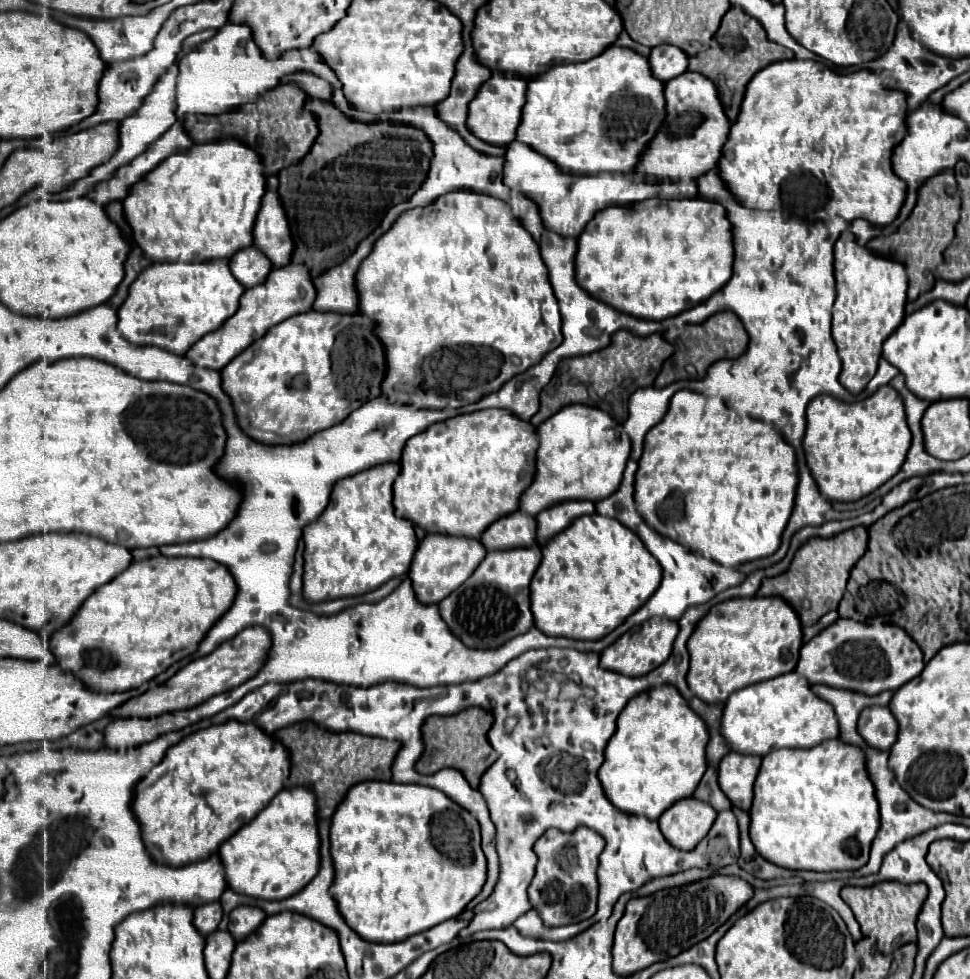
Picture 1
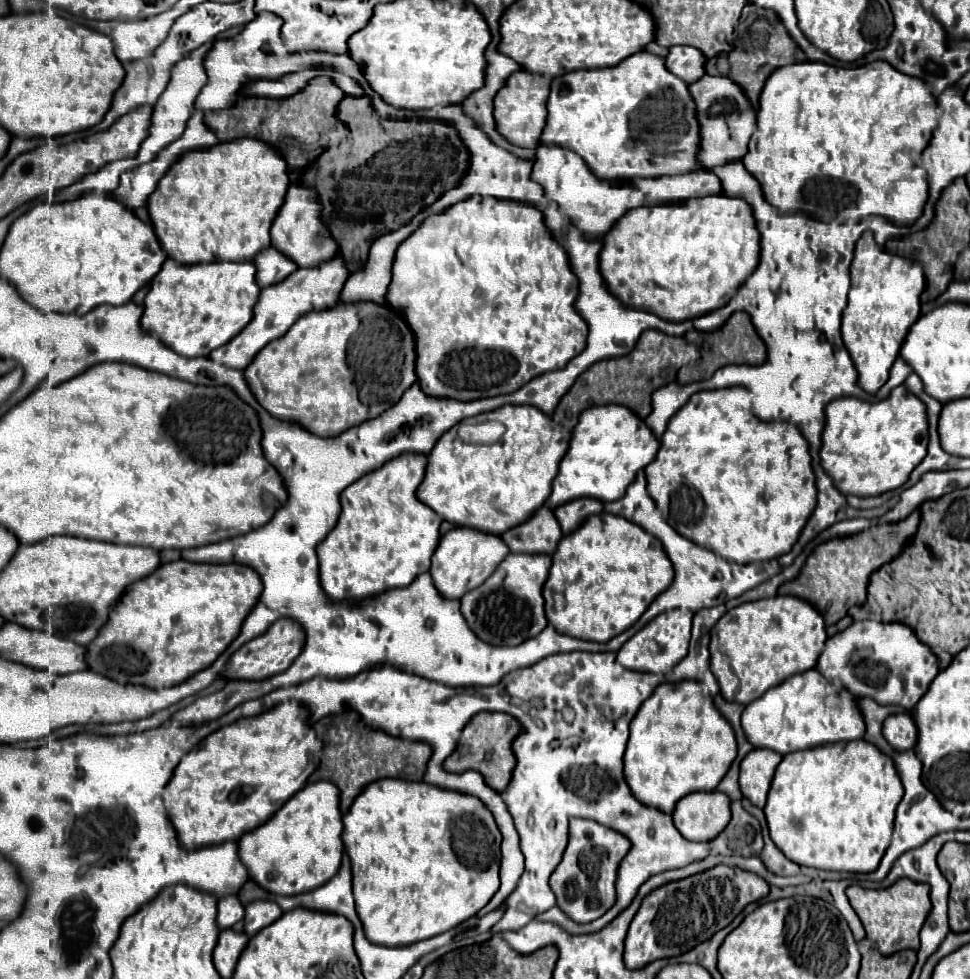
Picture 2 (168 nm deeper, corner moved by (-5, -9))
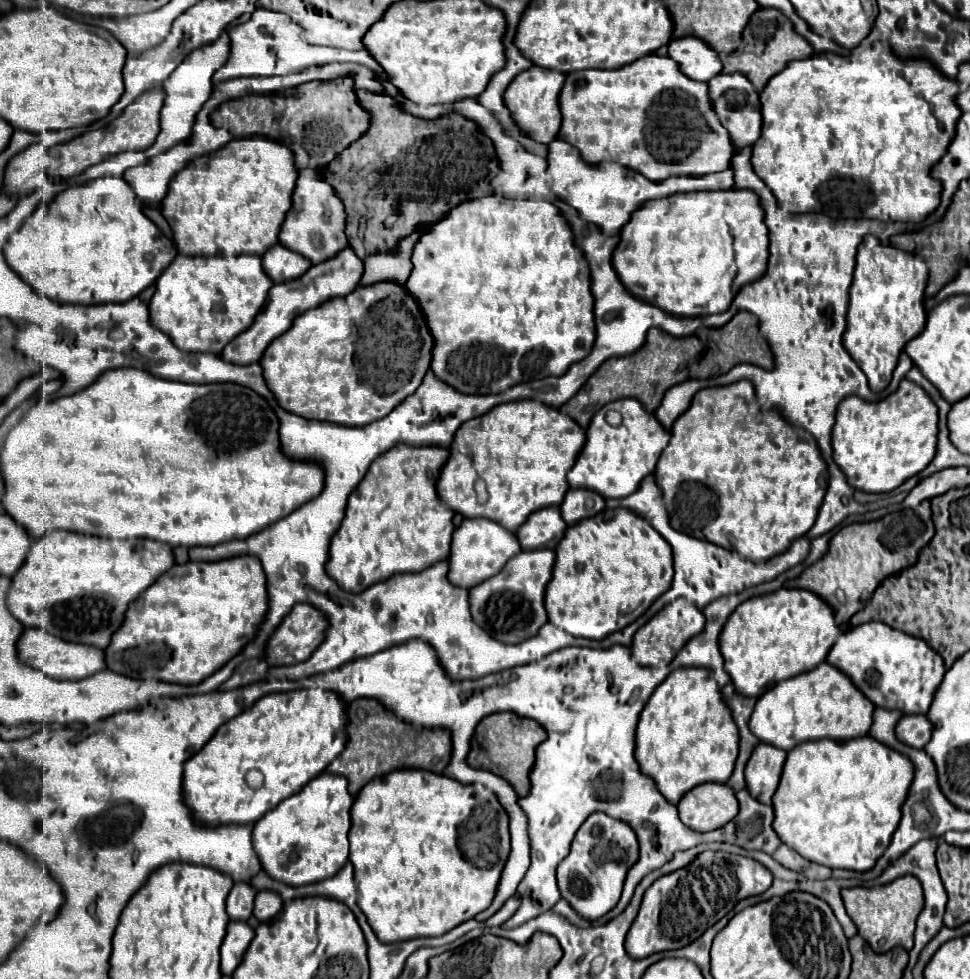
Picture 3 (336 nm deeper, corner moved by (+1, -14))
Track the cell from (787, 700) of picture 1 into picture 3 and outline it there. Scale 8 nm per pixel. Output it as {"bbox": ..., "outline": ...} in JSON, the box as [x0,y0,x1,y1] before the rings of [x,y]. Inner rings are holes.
{"bbox":[749,662,875,750],"outline":[[[823,662],[817,668],[783,680],[765,692],[765,696],[761,696],[755,704],[749,728],[761,742],[769,742],[783,750],[821,738],[843,742],[869,734],[873,724],[873,708],[875,704],[847,678],[847,674]]]}

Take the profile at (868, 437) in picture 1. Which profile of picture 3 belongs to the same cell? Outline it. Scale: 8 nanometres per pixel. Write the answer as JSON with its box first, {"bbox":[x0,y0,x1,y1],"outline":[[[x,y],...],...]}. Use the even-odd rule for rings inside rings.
{"bbox":[833,378,937,492],"outline":[[[907,378],[901,380],[893,394],[879,402],[849,396],[837,408],[833,458],[853,488],[865,492],[891,492],[933,460],[937,452],[937,424],[937,406],[921,386]]]}

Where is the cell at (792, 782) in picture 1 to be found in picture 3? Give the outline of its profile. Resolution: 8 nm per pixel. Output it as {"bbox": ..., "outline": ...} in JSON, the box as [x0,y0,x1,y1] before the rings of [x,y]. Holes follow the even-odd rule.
{"bbox":[773,736,913,872],"outline":[[[873,736],[847,742],[805,742],[787,752],[783,776],[773,796],[773,828],[787,846],[807,860],[865,872],[889,846],[901,820],[897,808],[905,804],[911,782],[913,762]]]}

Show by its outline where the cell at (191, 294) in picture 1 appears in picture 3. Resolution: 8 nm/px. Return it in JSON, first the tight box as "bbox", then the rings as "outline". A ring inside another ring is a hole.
{"bbox":[149,254,273,354],"outline":[[[179,254],[179,256],[169,264],[169,268],[159,276],[159,280],[157,280],[155,286],[157,286],[157,290],[155,290],[155,294],[153,294],[151,302],[149,302],[151,324],[157,326],[157,328],[161,328],[161,330],[175,342],[175,346],[179,346],[181,350],[219,354],[237,334],[241,334],[243,330],[247,330],[247,328],[253,324],[257,312],[263,308],[263,304],[265,304],[265,300],[267,300],[267,292],[269,292],[269,288],[273,286],[273,280],[265,274],[263,264],[261,264],[261,256],[183,256],[183,254]]]}

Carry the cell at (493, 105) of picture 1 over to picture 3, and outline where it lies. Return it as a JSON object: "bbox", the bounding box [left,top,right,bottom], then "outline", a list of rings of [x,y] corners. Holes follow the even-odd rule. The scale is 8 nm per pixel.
{"bbox":[505,66,565,144],"outline":[[[533,66],[525,72],[521,72],[507,88],[505,92],[505,104],[511,110],[513,118],[517,124],[537,142],[549,144],[557,138],[559,128],[561,128],[561,110],[559,110],[559,94],[561,94],[561,84],[565,82],[563,72],[547,70],[541,66]]]}

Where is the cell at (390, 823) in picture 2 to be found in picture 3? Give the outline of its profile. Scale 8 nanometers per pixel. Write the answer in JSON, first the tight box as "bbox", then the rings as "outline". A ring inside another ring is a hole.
{"bbox":[349,768,509,942],"outline":[[[403,768],[401,772],[389,772],[385,776],[373,778],[355,798],[351,808],[351,830],[349,830],[349,860],[355,868],[355,880],[359,890],[359,906],[365,912],[373,932],[381,942],[403,942],[409,938],[425,938],[425,936],[441,936],[455,926],[475,918],[479,912],[489,908],[493,896],[497,892],[497,884],[501,880],[501,872],[505,860],[509,858],[509,814],[501,808],[501,802],[489,788],[481,788],[481,784],[461,784],[453,778],[435,772],[417,772],[415,768]]]}

